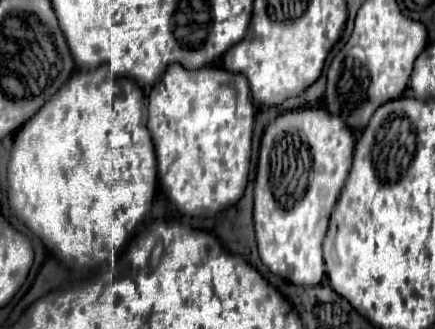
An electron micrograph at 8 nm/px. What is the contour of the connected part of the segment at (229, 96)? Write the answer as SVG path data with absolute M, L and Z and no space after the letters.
M169 65L163 79L149 93L147 111L147 129L151 131L157 151L159 183L169 201L183 215L215 215L221 209L235 205L247 185L255 119L255 105L245 77L241 73L229 73L217 65L205 65L195 71L189 71L183 65Z

